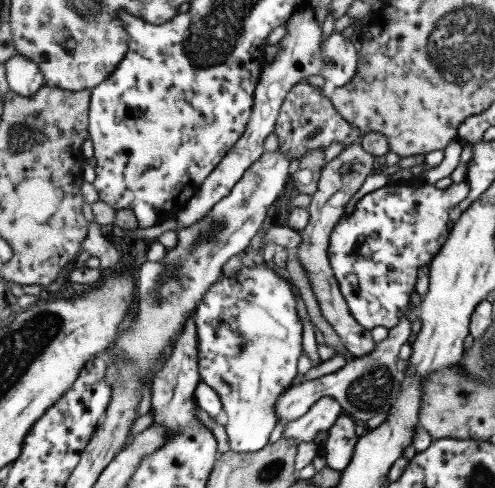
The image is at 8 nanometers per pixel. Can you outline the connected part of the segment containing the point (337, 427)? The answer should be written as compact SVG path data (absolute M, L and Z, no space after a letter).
M342 414L328 429L328 438L322 450L327 457L327 466L336 471L344 471L354 455L358 435L356 419Z

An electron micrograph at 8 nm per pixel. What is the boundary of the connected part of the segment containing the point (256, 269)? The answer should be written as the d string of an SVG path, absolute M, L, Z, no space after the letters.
M264 262L260 265L254 265L252 268L243 266L236 272L236 275L233 275L232 277L221 276L216 283L212 284L212 288L204 293L204 297L200 299L198 306L196 307L196 312L193 314L198 336L198 370L200 371L200 377L202 377L203 382L218 394L224 412L226 412L226 416L228 416L225 430L229 438L229 450L232 452L236 452L237 454L254 453L269 444L268 438L270 438L272 430L276 428L276 424L280 422L280 417L276 415L276 407L274 407L277 404L277 399L282 396L289 387L297 385L297 382L294 380L296 380L296 374L299 374L298 359L303 352L302 344L304 332L304 324L298 317L298 306L296 305L298 304L296 301L296 296L298 295L298 289L285 269L282 269L281 275L276 275L276 273L271 272L268 265Z

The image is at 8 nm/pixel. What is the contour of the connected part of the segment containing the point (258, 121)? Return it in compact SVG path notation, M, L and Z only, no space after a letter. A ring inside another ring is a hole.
M311 6L301 7L296 10L288 20L287 33L278 42L278 54L272 62L262 67L258 84L254 92L252 112L246 129L236 141L219 165L204 179L198 192L187 200L184 210L177 216L177 222L185 229L202 220L222 198L230 194L234 185L242 178L243 174L264 154L264 140L268 134L274 133L276 122L279 118L281 103L286 98L287 92L294 85L306 82L313 74L318 74L324 80L330 80L334 86L346 86L354 78L357 68L358 46L350 38L344 37L342 32L333 31L329 36L324 36L323 28L318 26L315 13ZM298 42L302 48L308 48L310 54L298 54Z

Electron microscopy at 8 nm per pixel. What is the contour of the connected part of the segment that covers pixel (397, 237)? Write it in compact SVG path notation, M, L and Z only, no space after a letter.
M462 181L459 183L452 183L444 189L434 188L434 185L421 184L420 188L410 188L410 183L400 185L400 186L388 186L378 188L370 193L365 194L355 205L353 214L348 214L348 216L342 216L340 218L337 226L332 230L330 234L330 244L328 244L328 258L336 277L338 280L338 286L340 292L343 294L344 300L346 300L350 314L356 319L356 321L364 329L372 331L376 326L384 326L385 328L393 328L400 323L400 318L404 316L407 312L408 304L410 304L410 294L415 291L415 286L417 282L418 270L421 266L429 266L431 260L440 252L440 248L445 244L449 229L446 224L450 222L450 210L458 206L466 196L470 194L470 185L468 181Z

